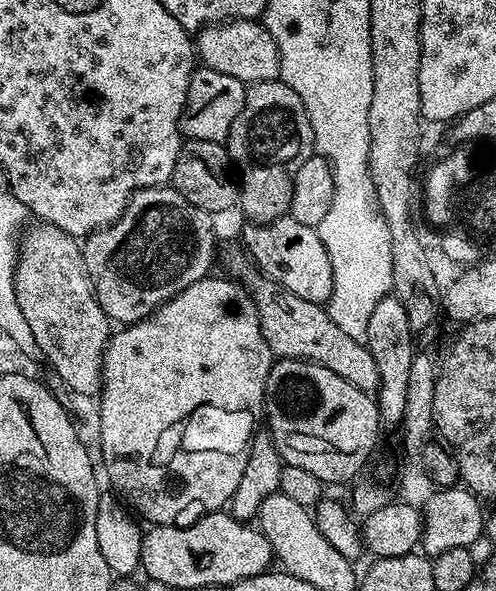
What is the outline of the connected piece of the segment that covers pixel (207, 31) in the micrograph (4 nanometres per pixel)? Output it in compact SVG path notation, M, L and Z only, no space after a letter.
M233 19L203 28L196 36L196 54L207 69L224 72L246 84L275 81L280 74L280 53L274 38L255 19Z

